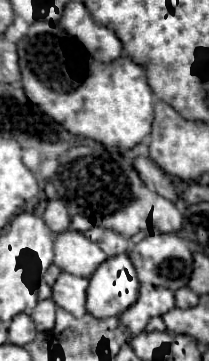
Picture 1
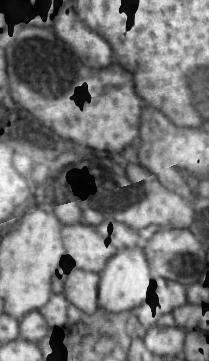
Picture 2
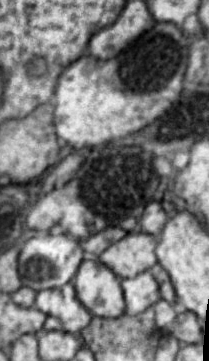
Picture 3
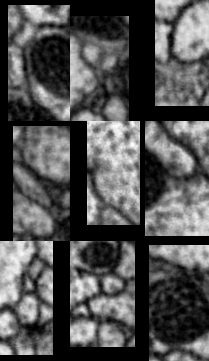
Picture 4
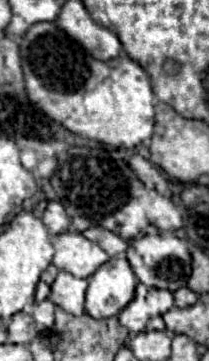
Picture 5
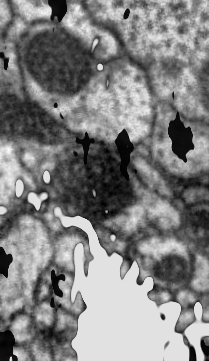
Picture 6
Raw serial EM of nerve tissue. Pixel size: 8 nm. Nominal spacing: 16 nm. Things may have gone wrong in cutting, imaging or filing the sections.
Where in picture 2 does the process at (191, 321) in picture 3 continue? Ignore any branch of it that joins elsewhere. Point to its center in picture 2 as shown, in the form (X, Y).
(33, 329)

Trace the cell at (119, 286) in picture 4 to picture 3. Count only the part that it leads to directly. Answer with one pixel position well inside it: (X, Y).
(25, 298)

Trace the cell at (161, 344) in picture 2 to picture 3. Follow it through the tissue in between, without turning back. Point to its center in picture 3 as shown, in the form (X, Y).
(60, 347)

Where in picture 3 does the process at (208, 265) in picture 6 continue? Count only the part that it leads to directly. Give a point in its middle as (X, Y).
(5, 279)

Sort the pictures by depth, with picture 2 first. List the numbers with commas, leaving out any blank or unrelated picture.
2, 4, 1, 6, 5, 3

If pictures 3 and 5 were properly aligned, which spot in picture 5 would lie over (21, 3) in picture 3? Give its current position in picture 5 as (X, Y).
(187, 3)

